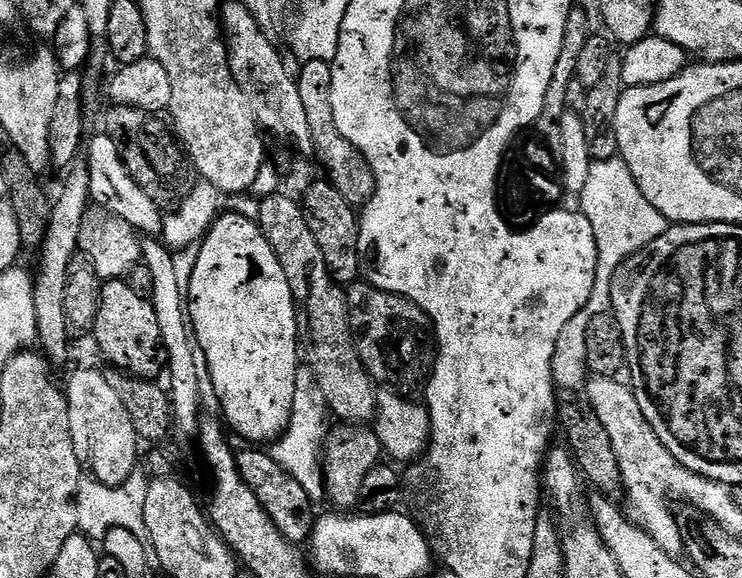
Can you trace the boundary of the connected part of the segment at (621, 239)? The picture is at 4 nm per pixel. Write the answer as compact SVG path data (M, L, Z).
M619 157L595 161L588 171L587 180L580 189L579 196L583 210L581 213L591 226L596 246L596 283L589 295L588 306L591 313L598 314L603 311L602 308L609 307L612 272L623 262L624 258L634 253L644 242L646 244L648 238L645 238L642 229L637 228L635 220L626 209L629 202L637 200L638 196L633 190L629 167Z

